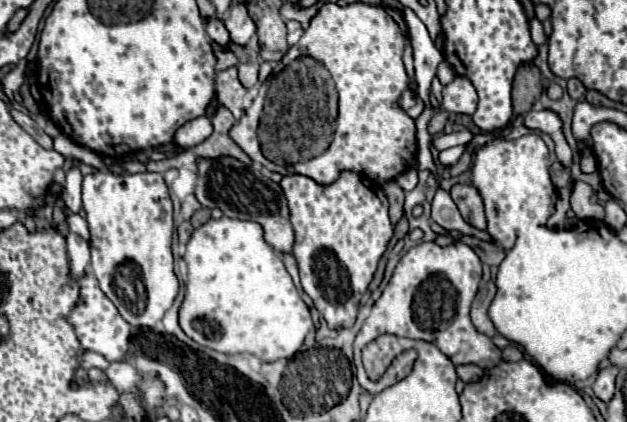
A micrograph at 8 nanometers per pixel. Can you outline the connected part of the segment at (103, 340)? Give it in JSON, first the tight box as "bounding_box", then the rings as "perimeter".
{"bounding_box":[69,270,131,362],"perimeter":[[[89,270],[81,280],[81,298],[83,302],[79,306],[75,306],[75,310],[69,316],[69,322],[75,326],[75,334],[81,342],[81,346],[85,350],[97,352],[101,356],[105,356],[109,362],[117,362],[123,360],[127,350],[129,350],[129,340],[131,340],[131,326],[119,316],[115,304],[101,292],[97,278],[93,276],[93,272]]]}

